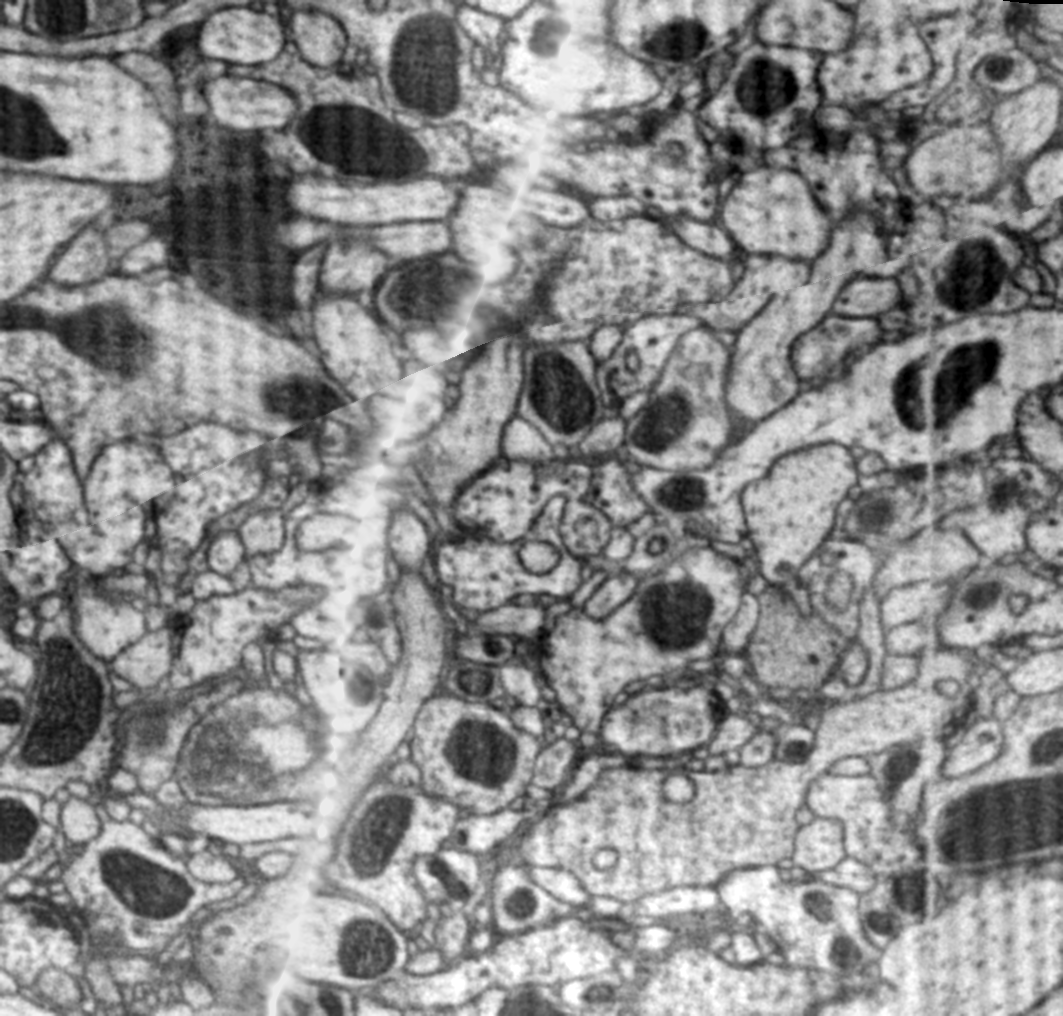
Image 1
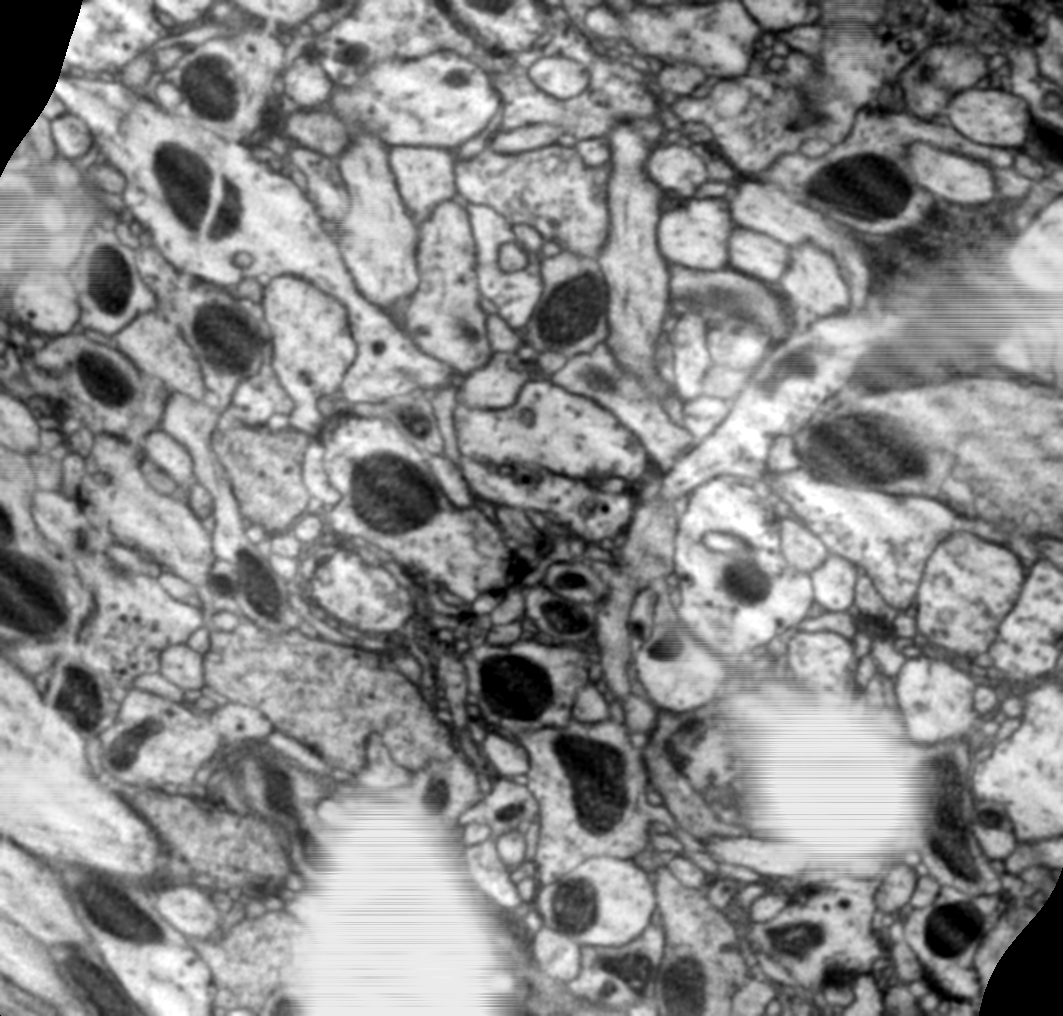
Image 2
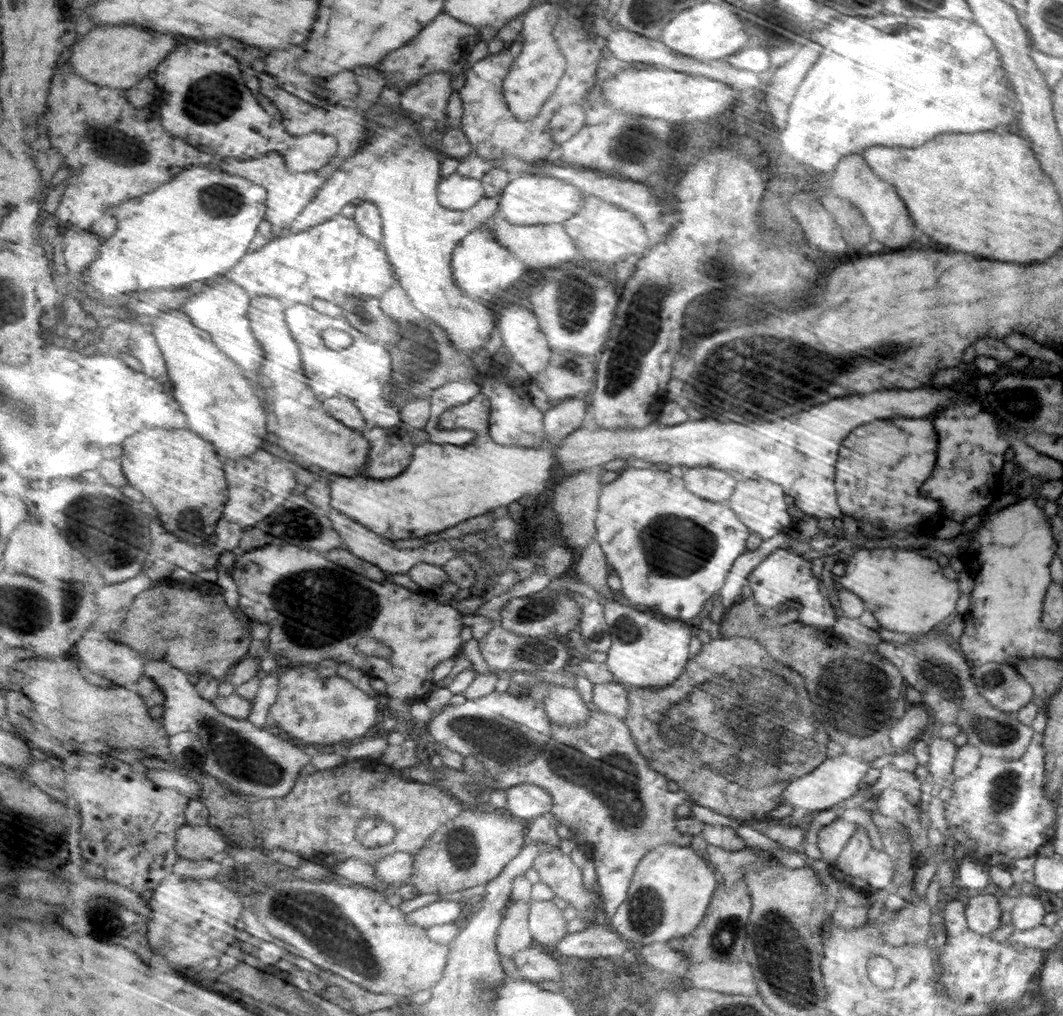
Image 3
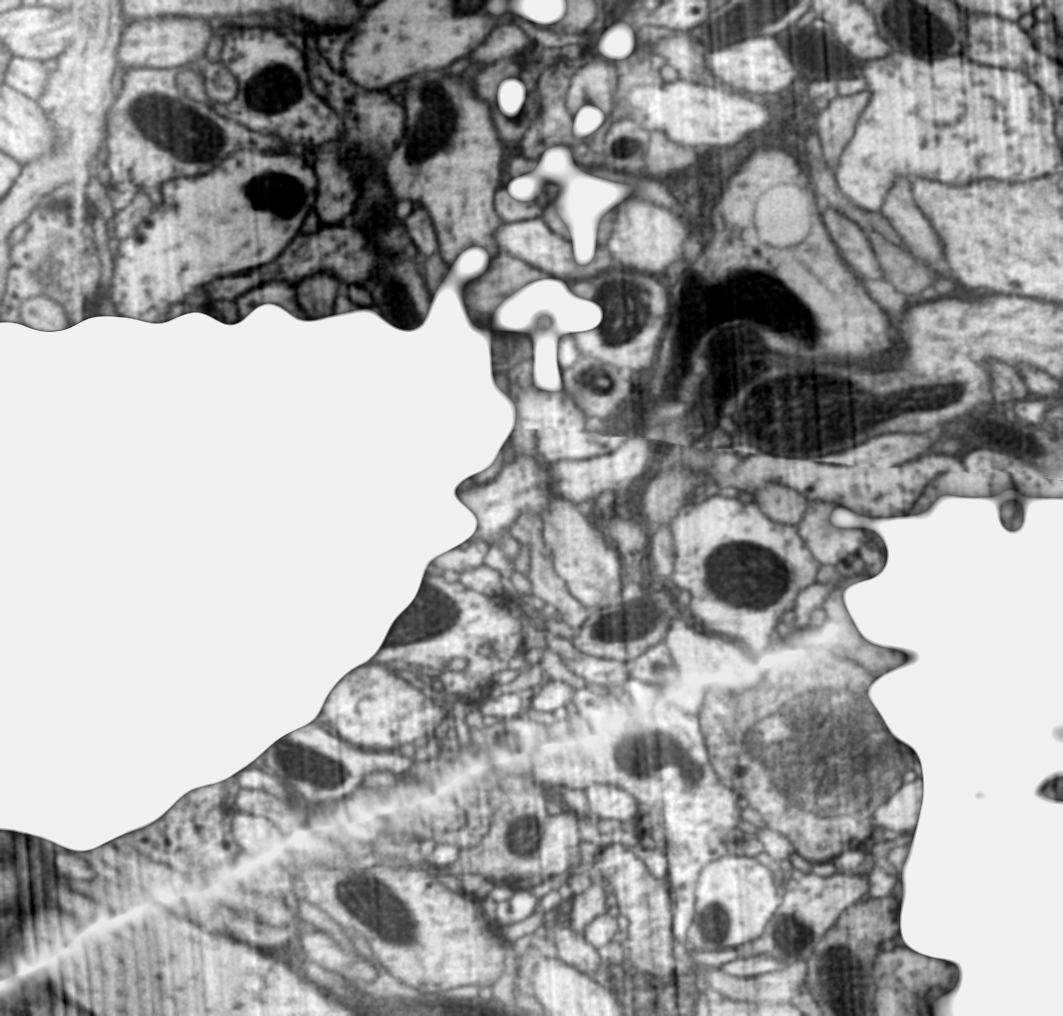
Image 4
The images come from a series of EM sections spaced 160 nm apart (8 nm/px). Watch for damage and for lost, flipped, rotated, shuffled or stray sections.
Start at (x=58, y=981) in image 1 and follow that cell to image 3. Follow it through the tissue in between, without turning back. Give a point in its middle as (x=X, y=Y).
(x=983, y=913)

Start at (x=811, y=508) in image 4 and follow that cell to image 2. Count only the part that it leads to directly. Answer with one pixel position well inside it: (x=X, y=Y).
(x=836, y=585)

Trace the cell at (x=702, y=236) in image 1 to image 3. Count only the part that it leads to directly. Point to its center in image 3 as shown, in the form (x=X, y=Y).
(x=397, y=171)

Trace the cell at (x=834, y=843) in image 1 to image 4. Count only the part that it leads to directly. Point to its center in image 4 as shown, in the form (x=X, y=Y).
(x=253, y=833)

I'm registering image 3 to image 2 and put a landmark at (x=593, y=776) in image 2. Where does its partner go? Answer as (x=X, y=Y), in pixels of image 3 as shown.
(x=611, y=788)

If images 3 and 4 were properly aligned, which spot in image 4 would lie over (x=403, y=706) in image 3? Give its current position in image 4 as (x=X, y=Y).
(x=461, y=714)

